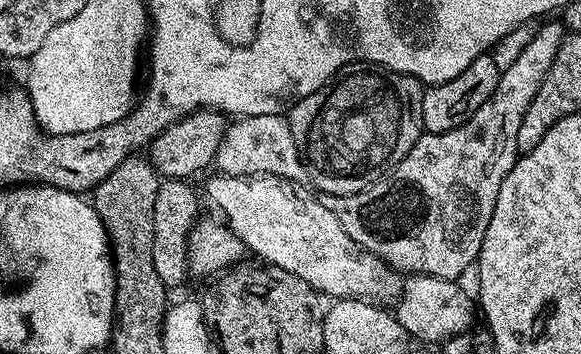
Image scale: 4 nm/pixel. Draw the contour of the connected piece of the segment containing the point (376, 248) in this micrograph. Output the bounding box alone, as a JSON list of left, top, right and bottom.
[321,20,564,279]

